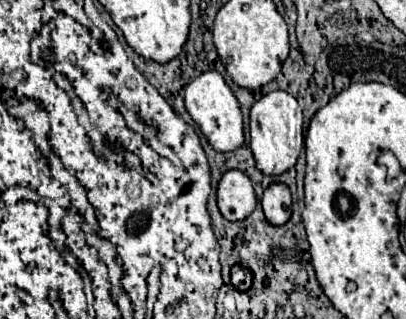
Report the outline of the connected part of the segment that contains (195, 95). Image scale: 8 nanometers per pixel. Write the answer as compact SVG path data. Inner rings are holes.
M205 71L197 75L187 87L185 87L185 107L189 115L195 119L203 135L209 139L213 149L217 151L235 151L243 145L243 113L239 107L237 97L233 95L231 87L225 83L223 75L219 71Z

